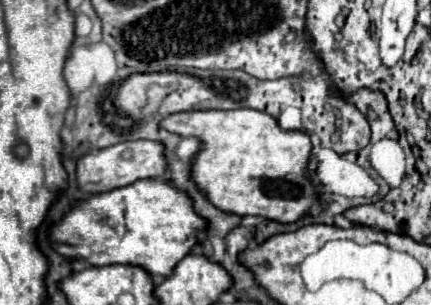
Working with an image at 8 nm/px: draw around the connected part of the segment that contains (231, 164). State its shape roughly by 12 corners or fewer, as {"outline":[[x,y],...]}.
{"outline":[[192,110],[190,174],[222,212],[296,222],[312,142],[260,110]]}

